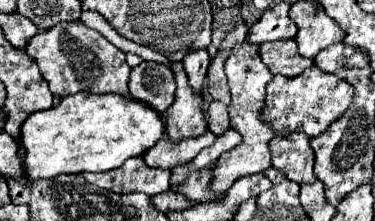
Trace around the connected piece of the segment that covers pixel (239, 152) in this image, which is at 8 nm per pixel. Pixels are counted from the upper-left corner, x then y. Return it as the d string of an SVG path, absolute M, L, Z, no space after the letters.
M245 39L241 45L235 45L233 53L225 61L225 75L229 79L229 89L231 89L231 103L229 103L231 129L241 133L243 143L233 147L229 153L223 153L223 157L219 157L217 167L213 169L213 179L209 183L209 191L215 195L223 195L239 177L269 169L271 167L269 141L275 137L269 125L261 121L265 87L273 79L273 75L259 57L259 45L253 45L249 39Z

